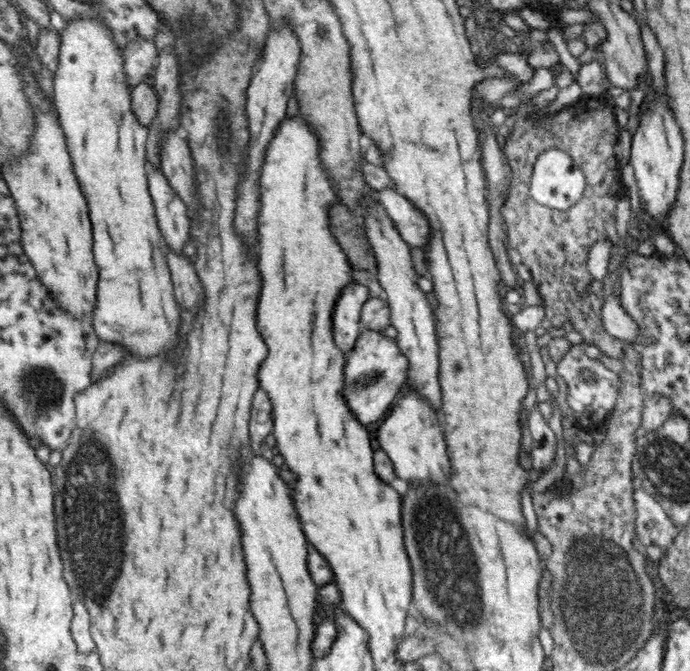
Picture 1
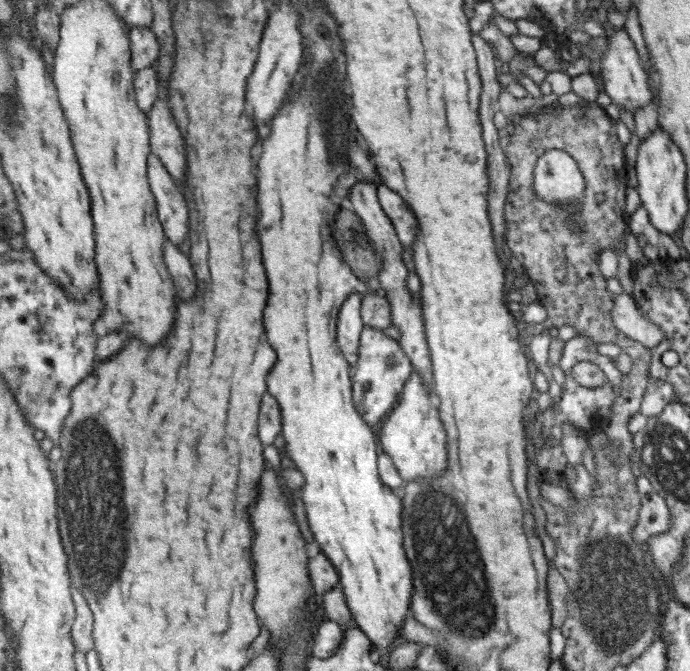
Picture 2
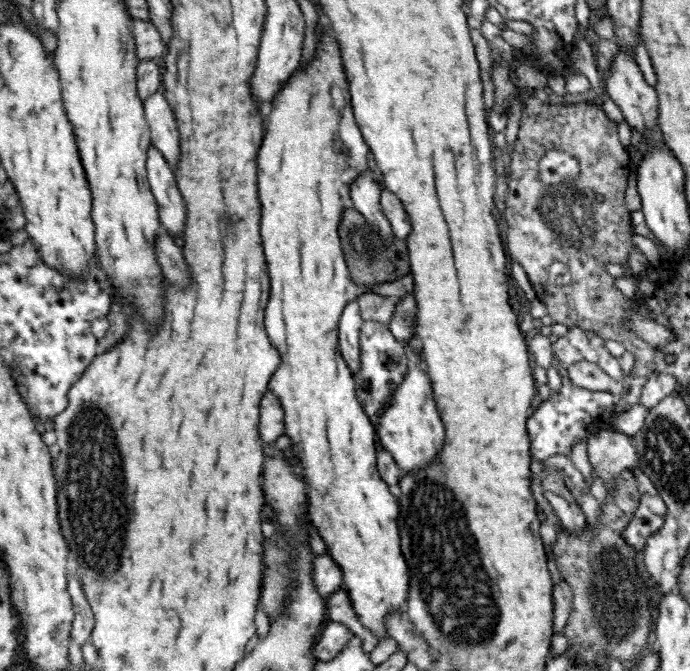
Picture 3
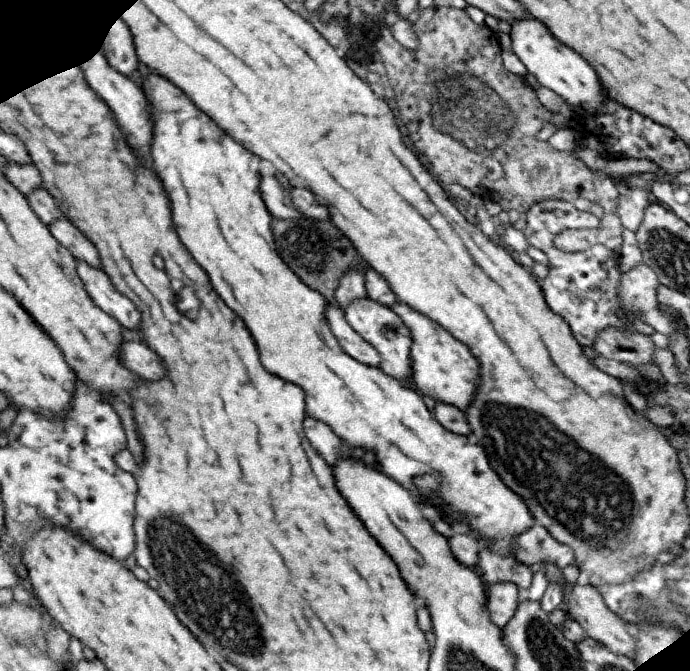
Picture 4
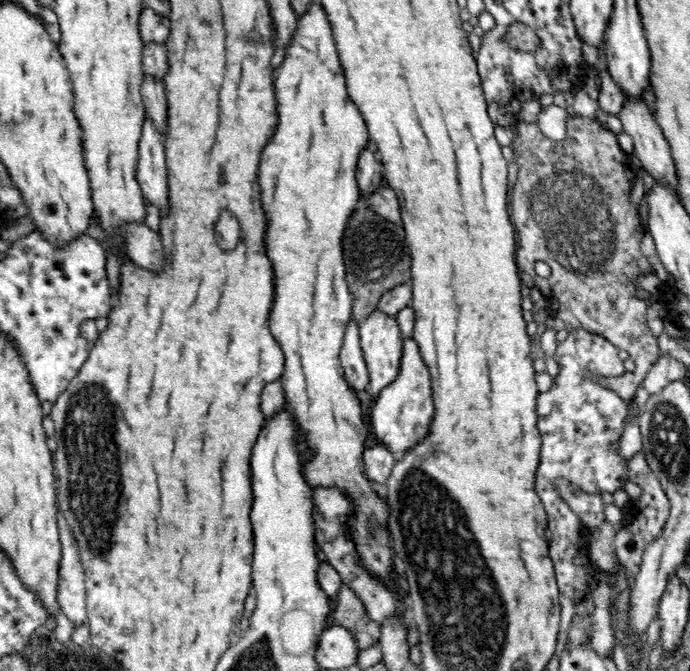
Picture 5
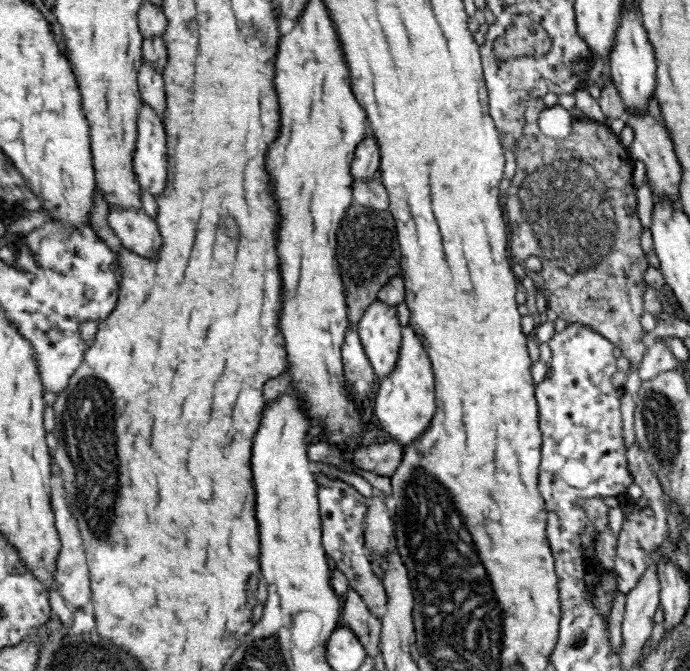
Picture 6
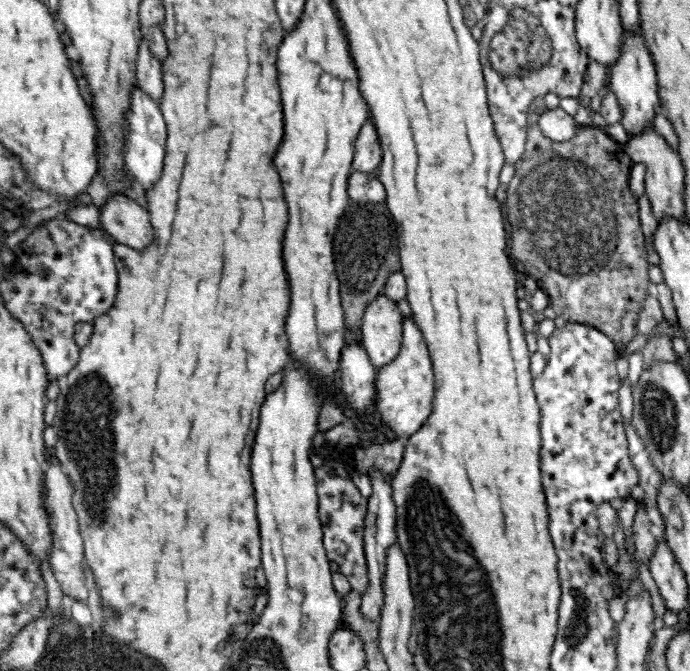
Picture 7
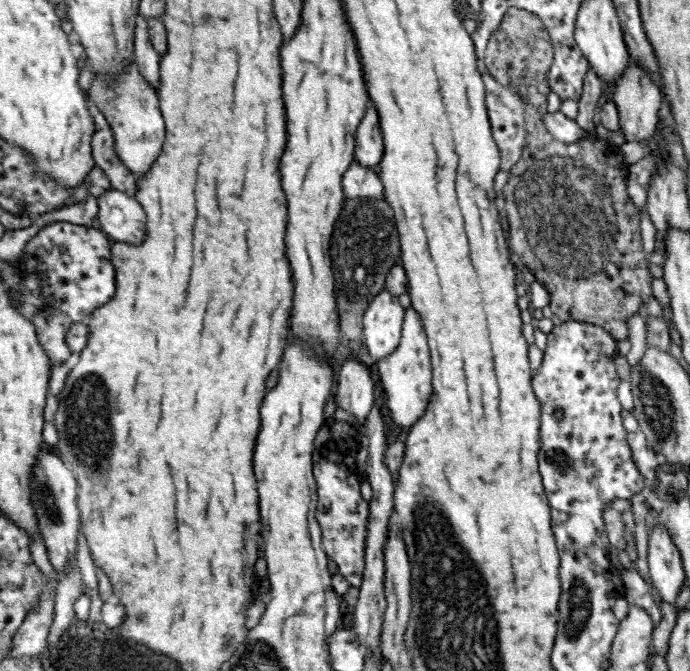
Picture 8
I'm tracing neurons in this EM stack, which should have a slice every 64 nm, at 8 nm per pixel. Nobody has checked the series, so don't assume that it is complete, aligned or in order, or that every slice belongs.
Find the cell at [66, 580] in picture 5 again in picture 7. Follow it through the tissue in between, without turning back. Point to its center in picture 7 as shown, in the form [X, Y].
[70, 550]

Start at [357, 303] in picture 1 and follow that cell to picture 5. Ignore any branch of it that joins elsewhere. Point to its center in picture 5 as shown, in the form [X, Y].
[353, 359]

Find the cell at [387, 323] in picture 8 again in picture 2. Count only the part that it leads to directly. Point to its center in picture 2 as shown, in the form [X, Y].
[384, 368]

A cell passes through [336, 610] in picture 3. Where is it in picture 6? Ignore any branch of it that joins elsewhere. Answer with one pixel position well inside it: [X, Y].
[356, 615]

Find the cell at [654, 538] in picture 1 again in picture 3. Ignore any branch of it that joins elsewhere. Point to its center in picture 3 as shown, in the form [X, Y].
[650, 516]

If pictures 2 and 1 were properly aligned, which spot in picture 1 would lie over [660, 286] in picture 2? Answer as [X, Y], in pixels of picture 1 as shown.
[652, 286]

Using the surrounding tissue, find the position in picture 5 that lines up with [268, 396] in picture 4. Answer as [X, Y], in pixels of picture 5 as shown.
[251, 348]

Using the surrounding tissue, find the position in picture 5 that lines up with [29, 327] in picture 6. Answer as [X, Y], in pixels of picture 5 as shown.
[25, 328]

